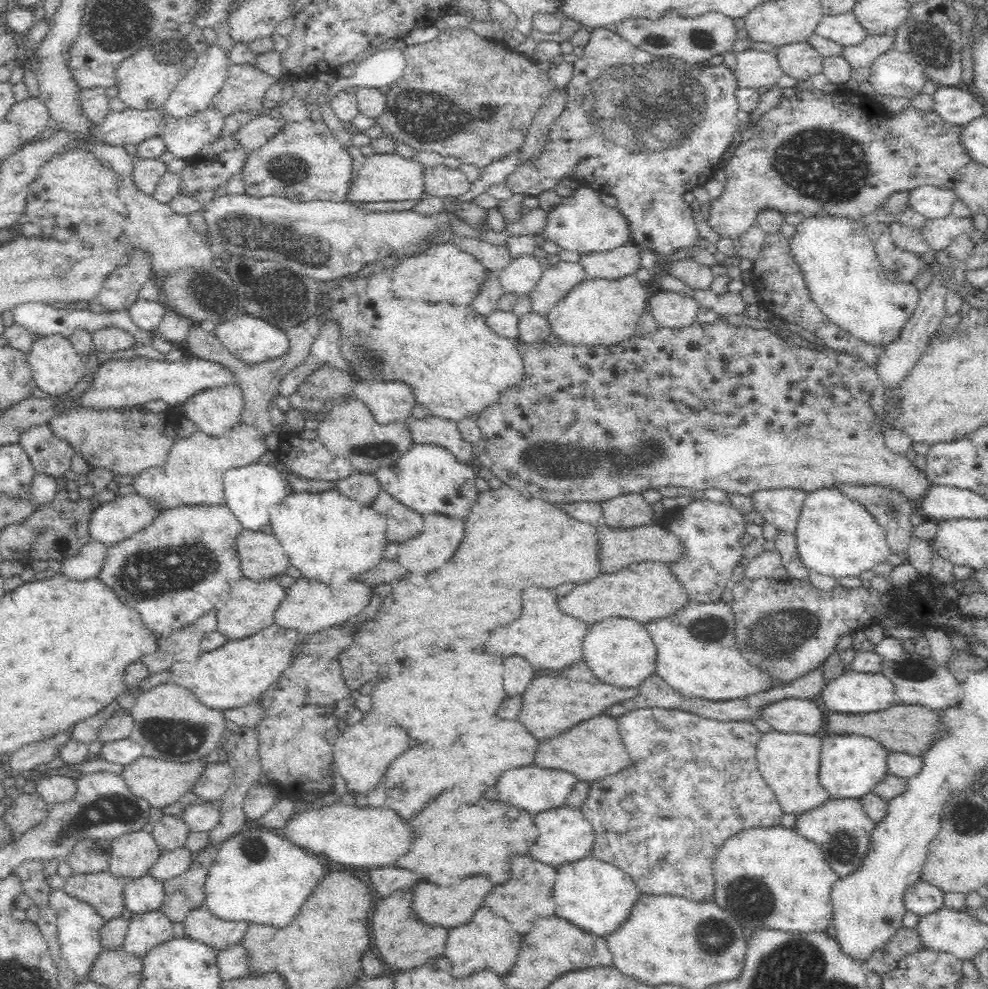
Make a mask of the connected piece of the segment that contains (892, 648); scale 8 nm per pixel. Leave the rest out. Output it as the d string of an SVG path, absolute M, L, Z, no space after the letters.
M885 635L874 646L874 652L882 656L884 660L884 666L880 672L884 673L895 684L897 701L905 705L924 705L937 711L958 708L962 704L965 689L954 674L947 668L936 665L930 657L922 658L914 651L906 652L900 641L896 637Z

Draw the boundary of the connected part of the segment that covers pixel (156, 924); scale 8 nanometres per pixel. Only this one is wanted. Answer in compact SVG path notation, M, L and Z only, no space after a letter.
M160 909L133 915L128 921L128 934L121 948L134 956L144 957L157 944L174 938L174 923Z

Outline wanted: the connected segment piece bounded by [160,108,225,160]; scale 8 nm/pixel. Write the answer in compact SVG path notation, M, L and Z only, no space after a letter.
M206 108L192 116L173 119L160 136L174 158L187 160L209 141L215 139L224 127L225 118Z

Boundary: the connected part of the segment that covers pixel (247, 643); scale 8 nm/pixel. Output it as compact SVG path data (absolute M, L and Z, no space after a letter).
M272 623L270 626L251 634L243 639L226 641L224 646L214 652L203 652L193 662L178 662L169 665L171 672L170 682L174 682L192 691L208 708L226 710L238 708L252 701L258 701L260 696L280 680L284 670L294 660L294 648L301 645L301 634L296 629L281 627Z

